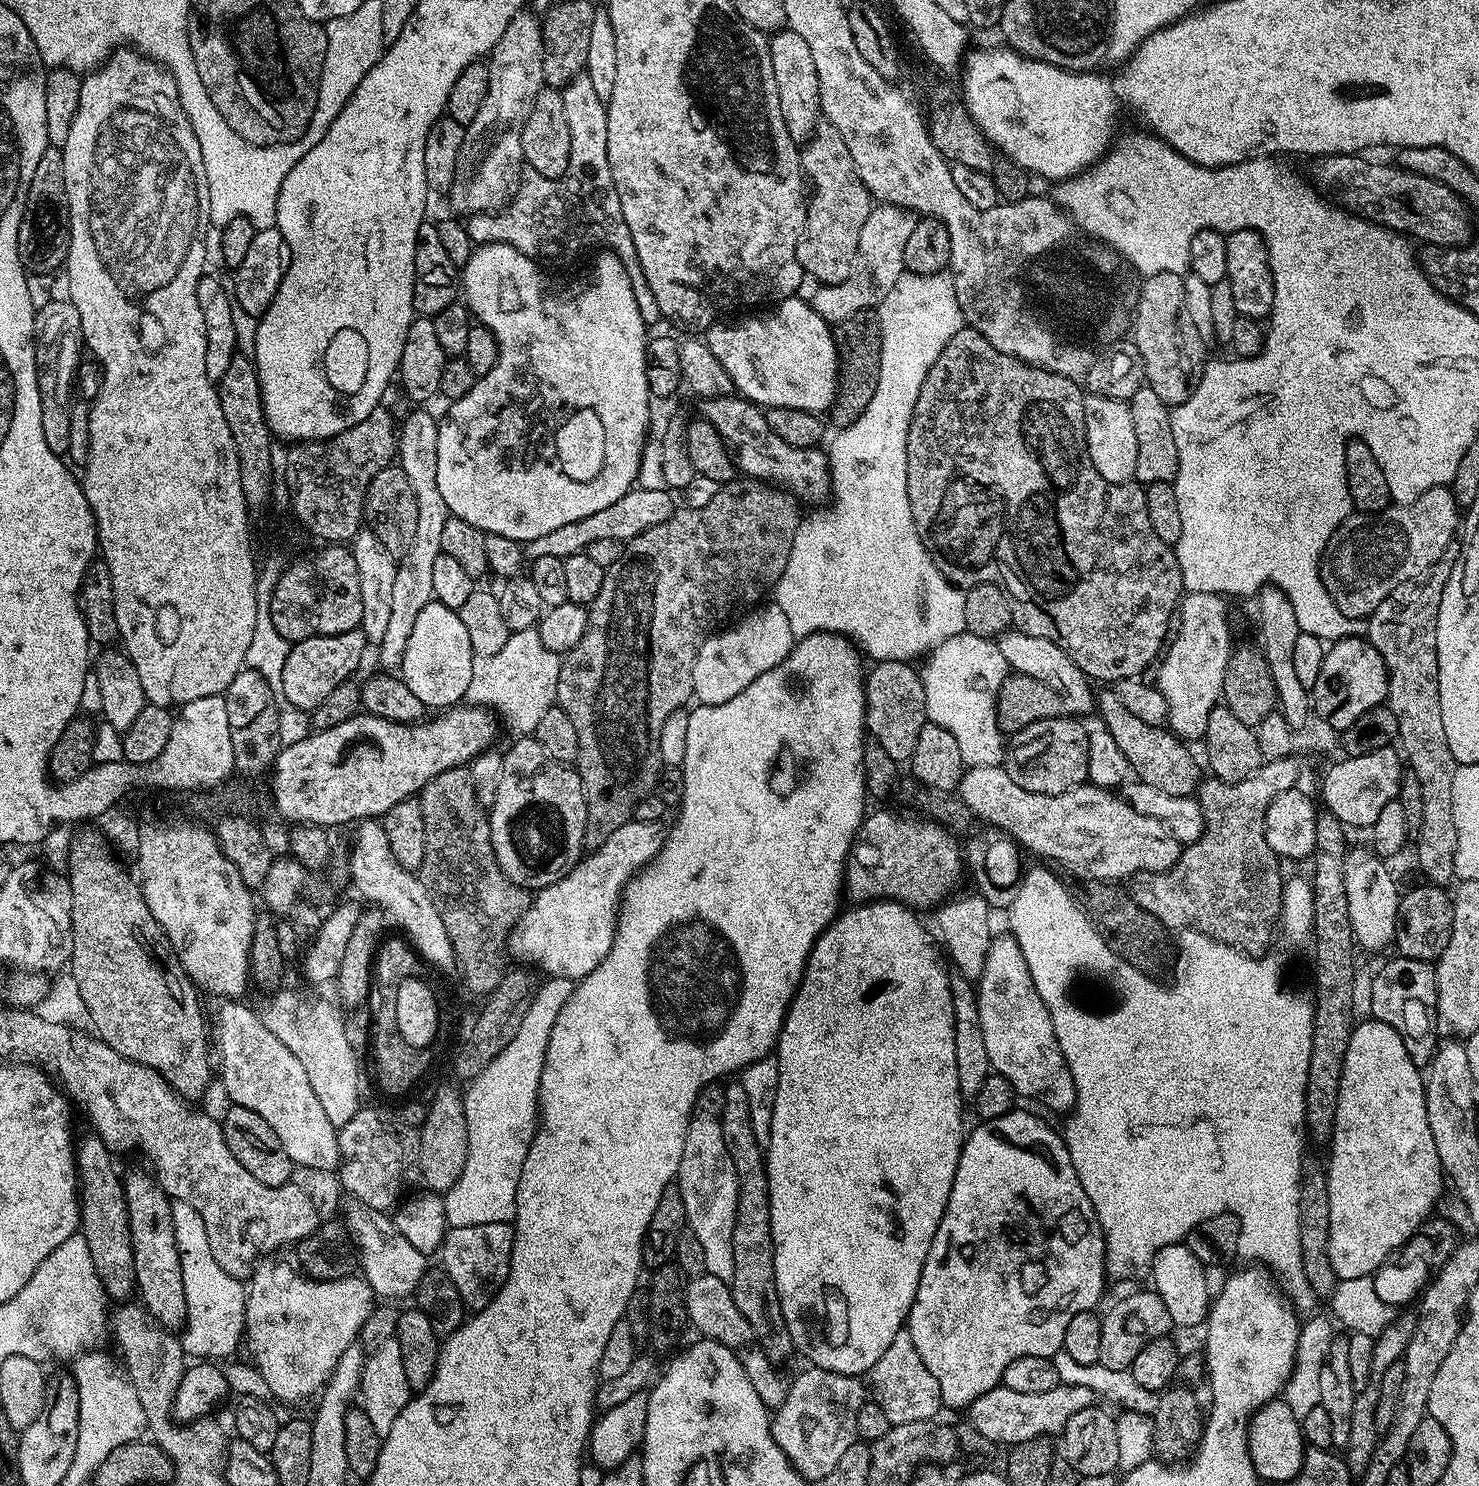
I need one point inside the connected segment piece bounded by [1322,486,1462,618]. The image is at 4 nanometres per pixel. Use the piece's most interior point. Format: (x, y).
(1366, 562)

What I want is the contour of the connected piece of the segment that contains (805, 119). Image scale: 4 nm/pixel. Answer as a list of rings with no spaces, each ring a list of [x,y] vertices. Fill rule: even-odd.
[[[781,30],[769,39],[770,66],[774,66],[774,82],[778,86],[778,106],[782,106],[782,122],[786,122],[786,130],[790,130],[790,138],[797,146],[803,146],[814,134],[817,124],[821,123],[820,95],[818,94],[818,70],[814,70],[814,57],[810,54],[810,46],[797,32]]]

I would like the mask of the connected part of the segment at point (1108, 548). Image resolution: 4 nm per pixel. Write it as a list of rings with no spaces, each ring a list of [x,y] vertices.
[[[960,328],[958,334],[946,342],[946,350],[938,354],[938,362],[930,366],[930,374],[926,374],[922,390],[918,390],[918,402],[914,402],[914,414],[910,418],[906,438],[906,490],[918,538],[922,546],[926,546],[934,566],[938,566],[949,582],[965,590],[976,584],[997,584],[1008,594],[1012,623],[1019,631],[1034,634],[1034,638],[1046,638],[1054,642],[1054,646],[1066,650],[1068,657],[1083,670],[1089,681],[1130,680],[1144,674],[1152,659],[1154,664],[1169,639],[1170,625],[1184,592],[1182,570],[1173,545],[1158,538],[1150,526],[1145,489],[1136,482],[1111,484],[1098,474],[1098,470],[1094,470],[1094,462],[1090,462],[1086,446],[1084,397],[1085,393],[1077,381],[1067,380],[1065,376],[1047,372],[1044,368],[1023,364],[1013,356],[994,350],[994,346],[990,346],[990,342],[986,342],[986,338],[973,328]]]

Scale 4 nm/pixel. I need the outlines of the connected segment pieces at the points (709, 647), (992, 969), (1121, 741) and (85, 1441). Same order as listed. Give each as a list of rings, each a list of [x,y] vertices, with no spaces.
[[[768,602],[760,607],[752,610],[757,610],[757,612],[749,611],[744,614],[749,614],[749,616],[741,615],[739,617],[741,620],[733,628],[725,627],[709,636],[708,641],[698,650],[694,662],[694,696],[701,705],[730,702],[730,698],[734,698],[734,694],[742,694],[742,690],[746,690],[746,686],[750,686],[750,682],[754,682],[754,678],[766,674],[766,670],[774,670],[774,666],[778,666],[778,662],[782,662],[790,654],[794,637],[786,614],[782,614],[782,610],[775,602]]]
[[[996,934],[992,937],[992,945],[986,954],[986,962],[982,966],[982,974],[978,981],[976,1005],[978,1018],[982,1022],[982,1039],[986,1041],[986,1058],[991,1071],[997,1076],[1004,1076],[1017,1097],[1024,1099],[1025,1096],[1028,1100],[1037,1100],[1052,1112],[1067,1113],[1076,1102],[1074,1078],[1058,1046],[1050,1010],[1046,1002],[1038,998],[1038,990],[1034,990],[1034,978],[1030,978],[1030,970],[1026,966],[1026,958],[1022,958],[1022,950],[1011,934]]]
[[[1108,690],[1101,696],[1099,693],[1095,697],[1094,708],[1106,730],[1110,730],[1114,742],[1118,742],[1118,750],[1126,754],[1131,775],[1137,781],[1162,790],[1162,794],[1175,796],[1192,796],[1199,789],[1202,783],[1200,764],[1192,757],[1192,752],[1188,749],[1191,747],[1175,732],[1159,724],[1142,722],[1142,718],[1130,714],[1130,710],[1122,706],[1122,698],[1118,698],[1115,690]]]
[[[104,1350],[87,1351],[75,1357],[76,1365],[70,1375],[78,1394],[78,1440],[74,1446],[75,1458],[83,1462],[86,1458],[101,1460],[109,1457],[118,1446],[145,1435],[146,1421],[142,1402],[128,1381],[121,1365],[104,1353]]]

